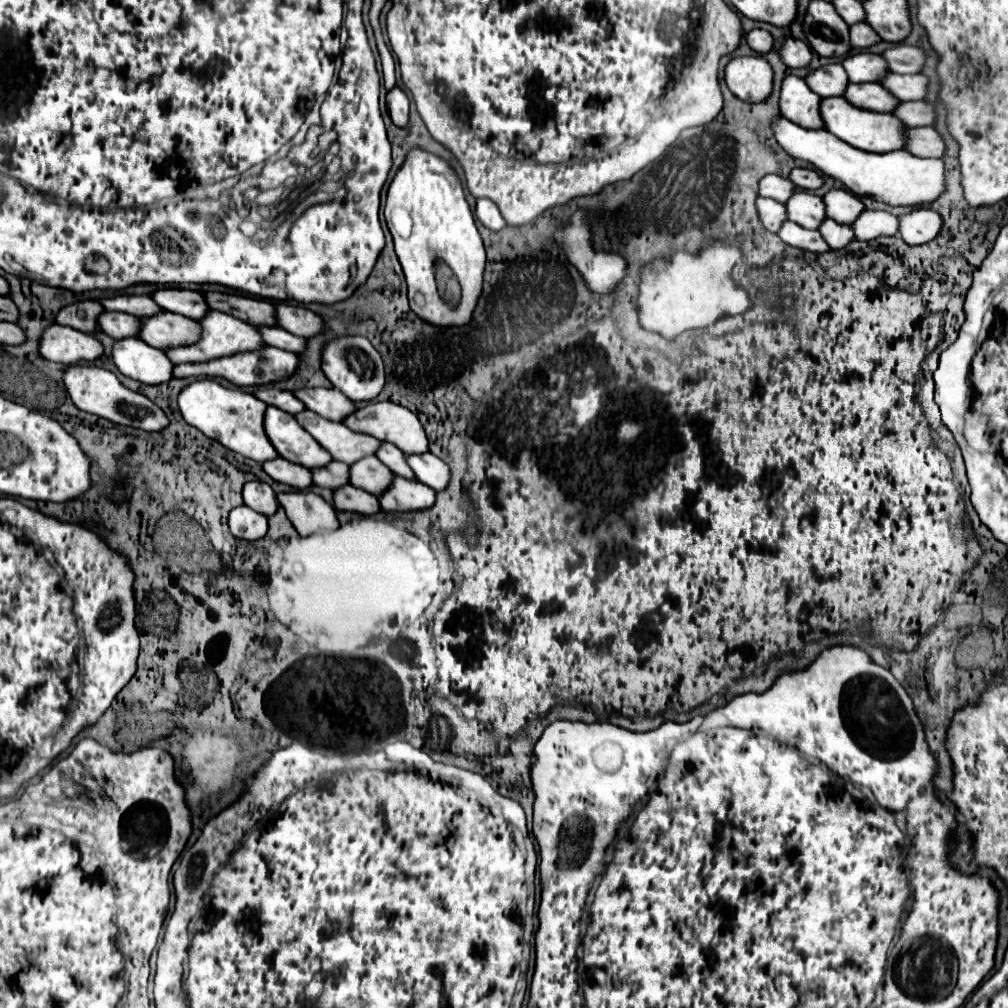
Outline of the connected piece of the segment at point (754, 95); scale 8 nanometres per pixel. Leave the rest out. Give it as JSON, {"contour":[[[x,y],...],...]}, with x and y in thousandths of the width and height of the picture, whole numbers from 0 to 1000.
{"contour":[[[754,55],[728,57],[720,64],[718,78],[730,96],[742,98],[746,102],[760,98],[766,90],[766,66]]]}

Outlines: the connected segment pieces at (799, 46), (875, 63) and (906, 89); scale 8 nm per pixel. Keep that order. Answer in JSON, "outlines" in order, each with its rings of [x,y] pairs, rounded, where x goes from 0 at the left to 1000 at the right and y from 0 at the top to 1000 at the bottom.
{"outlines":[[[[778,37],[772,53],[774,53],[776,63],[782,64],[782,66],[786,66],[786,68],[798,66],[798,64],[802,64],[804,59],[806,59],[804,47],[802,47],[798,41],[786,39],[786,37]]],[[[847,53],[835,59],[835,66],[841,74],[841,80],[845,82],[865,82],[869,80],[869,74],[877,74],[881,66],[877,66],[877,61],[873,55],[867,53]]],[[[879,72],[871,80],[879,90],[889,94],[893,100],[913,100],[919,94],[921,78],[917,74],[891,74],[891,72]]]]}

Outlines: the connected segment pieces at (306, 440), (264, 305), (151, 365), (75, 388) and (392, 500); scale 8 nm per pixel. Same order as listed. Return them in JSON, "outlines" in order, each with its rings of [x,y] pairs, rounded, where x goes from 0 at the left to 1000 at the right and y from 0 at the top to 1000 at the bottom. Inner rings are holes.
{"outlines":[[[[266,402],[262,408],[262,428],[282,455],[290,459],[298,459],[306,465],[310,463],[319,463],[321,459],[329,457],[325,447],[321,447],[313,436],[304,430],[294,416],[288,410],[282,410],[276,404]]],[[[204,289],[200,293],[208,307],[222,309],[248,322],[272,322],[272,303],[268,299],[238,291],[218,291],[218,289]]],[[[117,336],[111,342],[111,356],[121,372],[135,378],[155,382],[171,376],[171,360],[163,356],[161,348],[147,344],[141,336]]],[[[73,360],[63,366],[62,380],[63,380],[71,400],[85,410],[93,410],[93,412],[103,414],[107,418],[127,422],[133,426],[143,426],[143,428],[159,428],[159,424],[167,422],[167,416],[159,404],[155,404],[141,390],[135,390],[135,388],[123,384],[117,378],[117,374],[107,366],[95,364],[91,360]]],[[[391,471],[385,485],[375,493],[379,507],[415,507],[431,499],[431,485],[425,481]]]]}

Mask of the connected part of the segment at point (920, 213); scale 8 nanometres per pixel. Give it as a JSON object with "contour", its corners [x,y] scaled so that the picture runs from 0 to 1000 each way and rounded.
{"contour":[[[917,205],[891,215],[891,235],[901,243],[921,241],[931,233],[933,225],[935,225],[933,213]]]}

